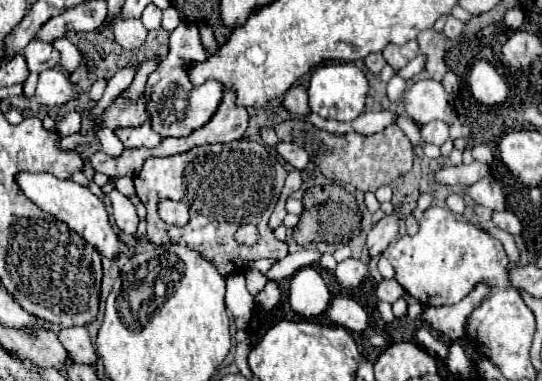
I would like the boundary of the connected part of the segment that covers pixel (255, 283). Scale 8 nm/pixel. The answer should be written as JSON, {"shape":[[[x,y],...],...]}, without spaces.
{"shape":[[[248,271],[248,273],[246,273],[246,287],[248,287],[250,295],[258,295],[258,293],[264,289],[266,281],[268,281],[268,279],[266,279],[264,273],[260,273],[260,271]]]}

